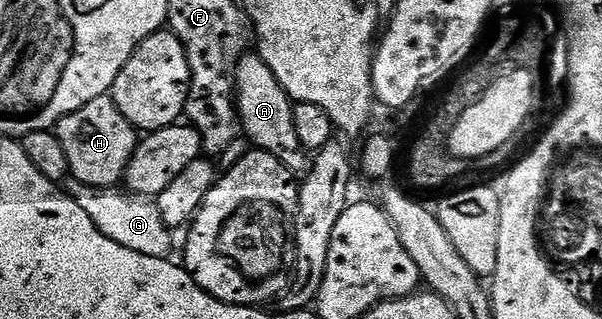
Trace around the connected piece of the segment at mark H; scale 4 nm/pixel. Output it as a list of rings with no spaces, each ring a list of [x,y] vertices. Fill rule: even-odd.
[[[110,95],[93,98],[81,110],[62,116],[57,125],[57,135],[61,146],[65,146],[65,158],[69,158],[71,176],[87,186],[114,189],[115,184],[127,175],[127,167],[140,142],[140,133],[117,110]]]

